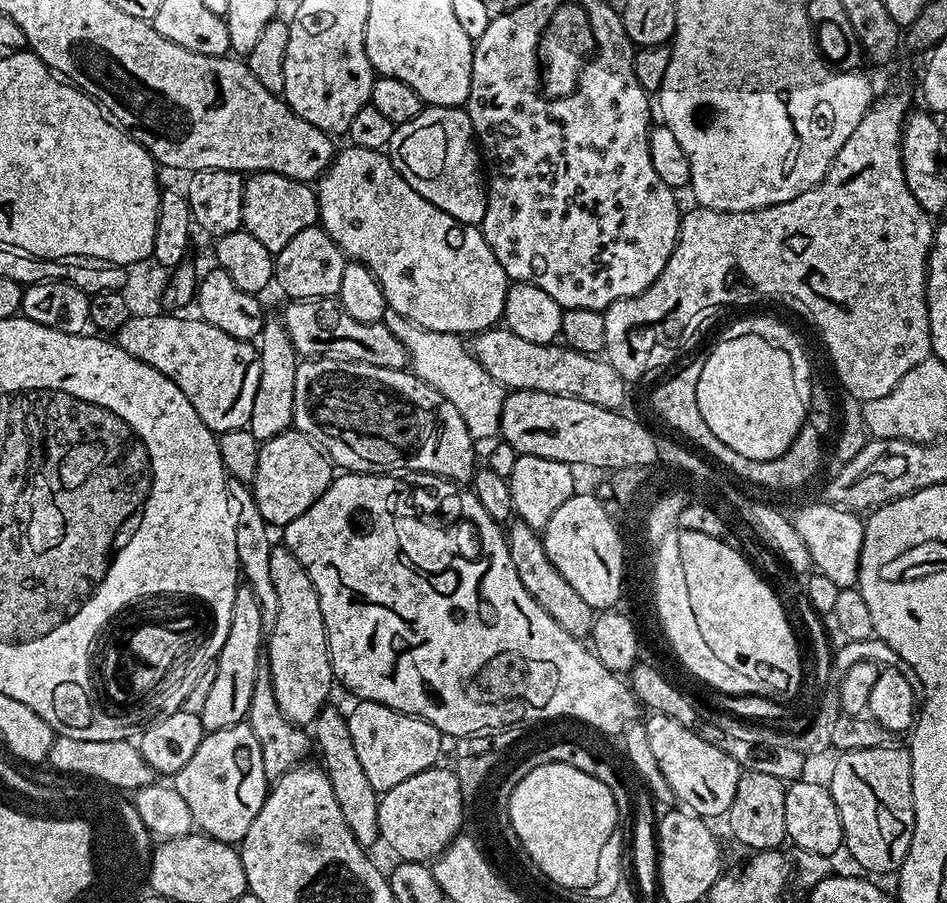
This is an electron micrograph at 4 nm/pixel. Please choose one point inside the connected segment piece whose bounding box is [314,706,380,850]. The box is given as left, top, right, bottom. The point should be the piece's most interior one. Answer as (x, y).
(359, 802)

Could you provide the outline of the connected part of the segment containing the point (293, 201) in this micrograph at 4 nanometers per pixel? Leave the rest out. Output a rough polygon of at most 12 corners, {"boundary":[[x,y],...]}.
{"boundary":[[245,179],[243,231],[273,254],[321,212],[311,183]]}

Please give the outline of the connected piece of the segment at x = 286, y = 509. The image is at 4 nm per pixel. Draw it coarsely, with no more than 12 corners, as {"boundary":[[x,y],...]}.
{"boundary":[[289,430],[259,445],[250,495],[268,525],[306,514],[334,468]]}

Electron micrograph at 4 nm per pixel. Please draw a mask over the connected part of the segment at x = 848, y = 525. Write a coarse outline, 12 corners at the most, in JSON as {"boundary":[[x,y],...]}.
{"boundary":[[827,502],[791,513],[813,569],[860,579],[865,521]]}

